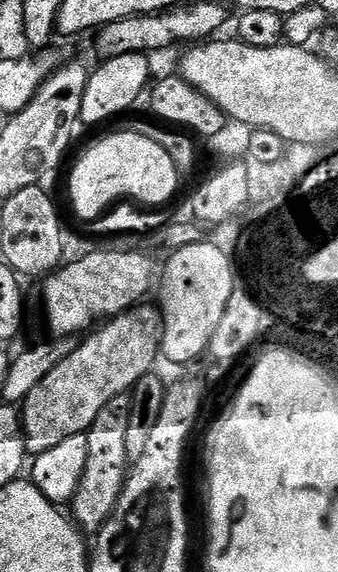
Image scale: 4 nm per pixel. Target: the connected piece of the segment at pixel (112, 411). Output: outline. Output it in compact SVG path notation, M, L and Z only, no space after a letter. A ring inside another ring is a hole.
M127 395L110 398L110 402L102 406L98 418L94 418L94 422L87 430L90 458L86 458L86 470L82 474L82 482L78 482L78 490L70 501L71 519L76 527L85 533L99 532L101 526L112 517L120 495L124 493L124 481L130 468L130 461L126 454L126 430L131 405L132 401Z

